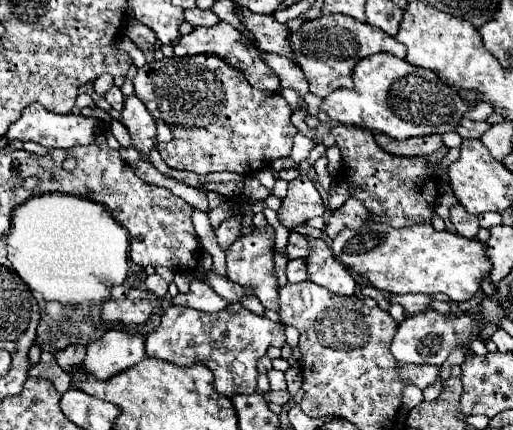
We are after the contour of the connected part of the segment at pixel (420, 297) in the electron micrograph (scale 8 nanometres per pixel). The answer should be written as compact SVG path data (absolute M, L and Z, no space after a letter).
M389 294L387 302L389 304L401 304L403 310L405 310L405 314L413 316L413 314L419 314L425 308L429 308L431 296L427 296L427 294L405 294L405 296L401 296L401 294Z

